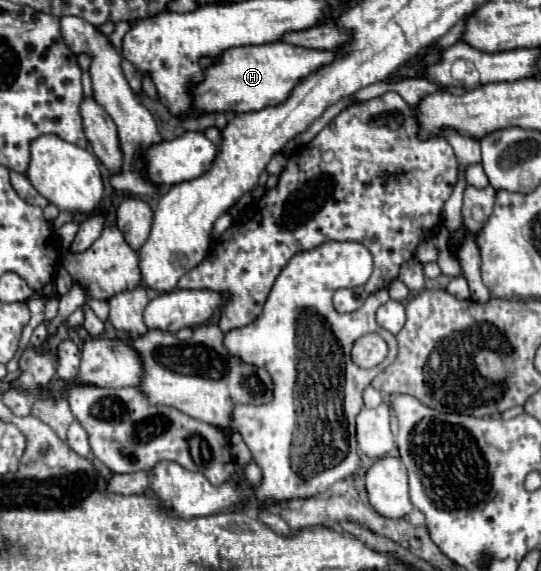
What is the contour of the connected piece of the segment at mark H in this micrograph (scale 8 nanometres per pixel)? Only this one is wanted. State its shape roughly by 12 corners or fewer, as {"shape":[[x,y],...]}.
{"shape":[[232,48],[194,88],[202,112],[282,104],[338,50]]}

